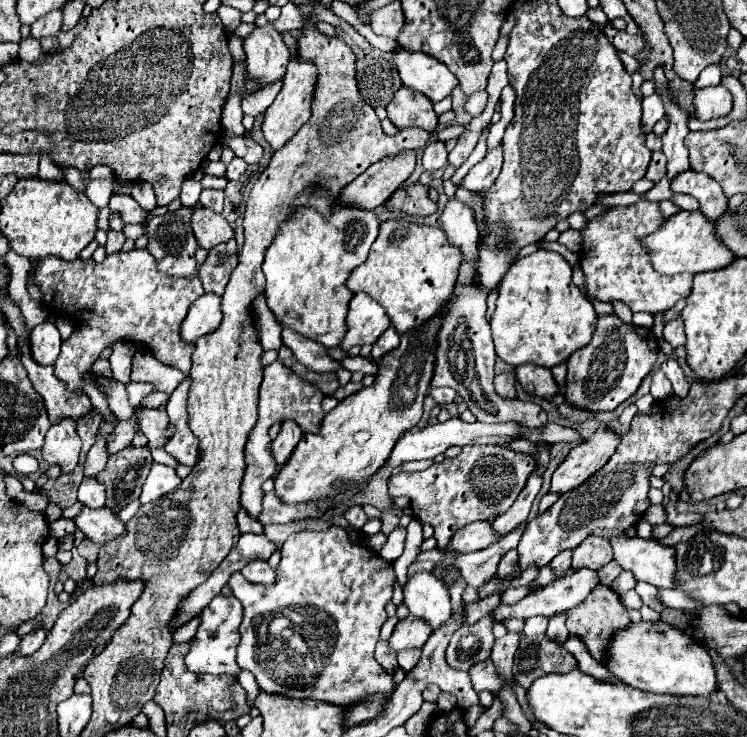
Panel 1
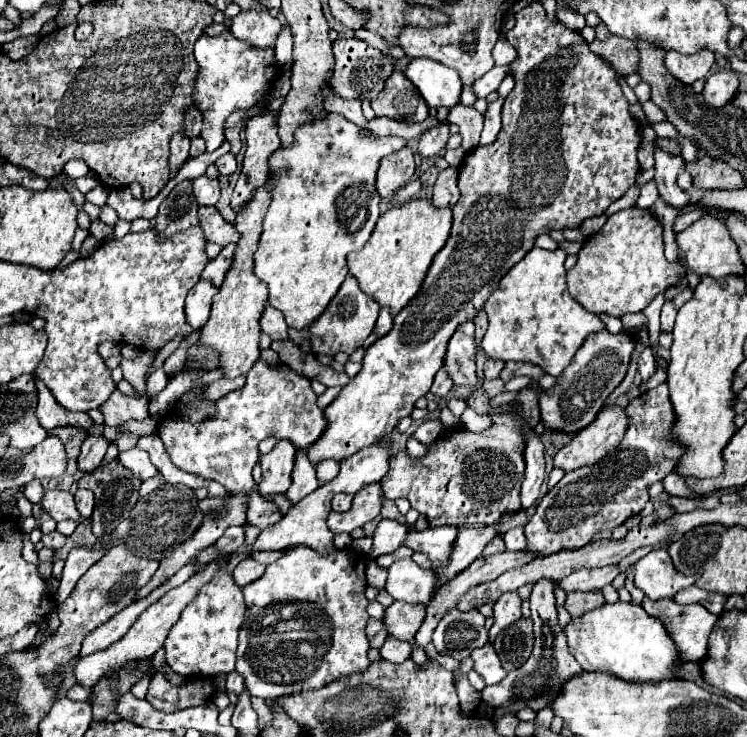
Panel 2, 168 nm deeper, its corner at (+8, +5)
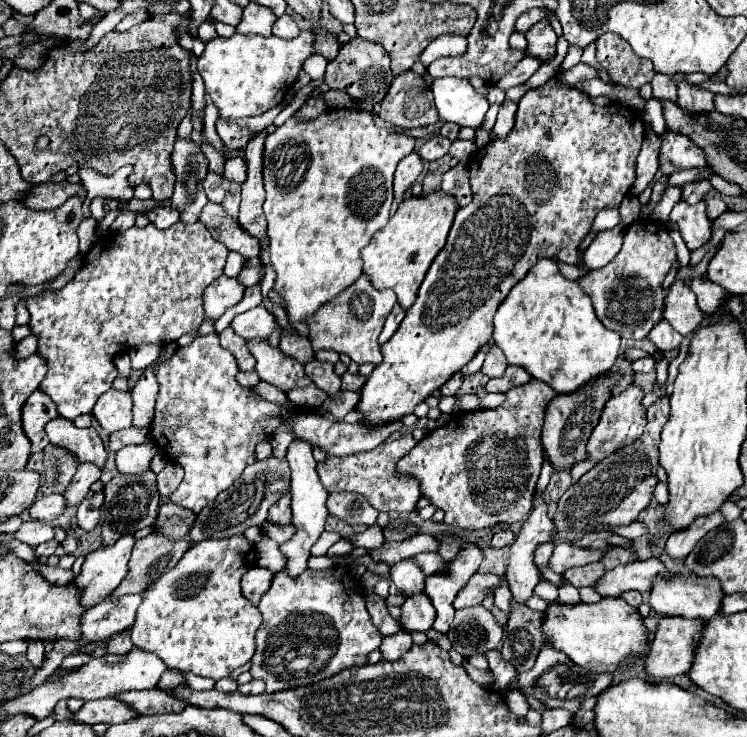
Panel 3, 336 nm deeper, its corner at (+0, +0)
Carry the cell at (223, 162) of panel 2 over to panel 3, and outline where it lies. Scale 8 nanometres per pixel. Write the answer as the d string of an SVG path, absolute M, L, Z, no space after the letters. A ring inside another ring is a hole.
M231 156L225 160L225 170L223 170L223 178L233 180L233 182L245 182L245 174L247 174L247 166L245 160L239 156Z

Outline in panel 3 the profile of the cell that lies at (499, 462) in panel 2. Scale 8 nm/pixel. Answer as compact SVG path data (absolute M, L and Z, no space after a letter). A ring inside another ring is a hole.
M531 380L507 392L507 400L495 410L453 414L453 418L429 432L409 454L397 462L397 472L419 482L421 496L445 512L443 524L463 530L481 530L497 524L513 524L531 512L535 484L541 472L541 428L553 388Z

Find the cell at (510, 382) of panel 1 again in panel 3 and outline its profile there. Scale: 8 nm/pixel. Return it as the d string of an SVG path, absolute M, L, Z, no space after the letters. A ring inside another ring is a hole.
M491 346L487 358L485 358L485 364L483 364L483 374L487 374L489 378L501 378L503 372L507 368L507 362L503 360L503 352L499 352L499 348Z

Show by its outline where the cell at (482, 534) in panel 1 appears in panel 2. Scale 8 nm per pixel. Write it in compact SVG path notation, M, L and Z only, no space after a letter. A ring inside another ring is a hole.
M443 525L443 527L435 527L435 529L429 527L425 531L409 529L403 545L413 551L421 551L421 553L429 555L433 561L433 567L439 567L449 559L451 545L453 545L457 533L459 533L459 529L451 527L451 525Z

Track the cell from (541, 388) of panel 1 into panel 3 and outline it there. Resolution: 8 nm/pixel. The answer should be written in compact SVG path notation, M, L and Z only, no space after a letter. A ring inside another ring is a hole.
M507 366L505 374L501 378L493 378L487 382L489 392L509 392L515 386L523 386L531 380L531 374L525 368L519 366Z

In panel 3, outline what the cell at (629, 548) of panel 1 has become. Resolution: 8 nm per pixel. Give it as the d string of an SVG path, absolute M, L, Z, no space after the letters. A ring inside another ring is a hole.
M671 574L669 578L655 576L653 586L651 586L649 604L661 616L683 616L683 618L703 618L703 620L709 620L709 618L713 618L719 612L721 598L723 598L721 584L713 576L699 578L699 576L693 576L693 574L691 576Z

